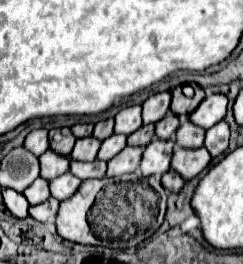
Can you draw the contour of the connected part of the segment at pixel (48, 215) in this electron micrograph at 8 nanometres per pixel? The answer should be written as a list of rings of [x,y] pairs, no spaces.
[[[48,198],[38,206],[30,206],[30,216],[38,222],[54,222],[58,216],[58,208],[60,208],[60,202],[56,198]]]

